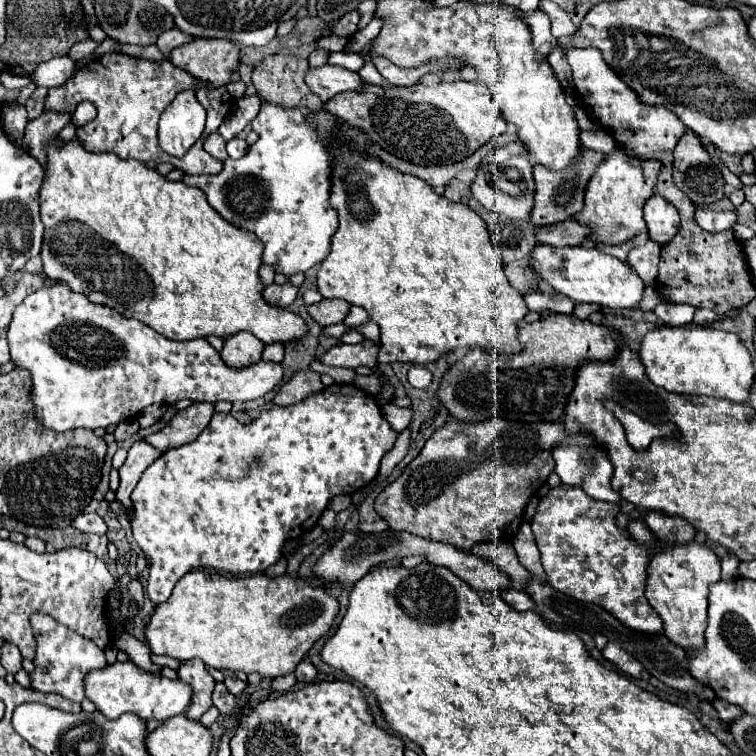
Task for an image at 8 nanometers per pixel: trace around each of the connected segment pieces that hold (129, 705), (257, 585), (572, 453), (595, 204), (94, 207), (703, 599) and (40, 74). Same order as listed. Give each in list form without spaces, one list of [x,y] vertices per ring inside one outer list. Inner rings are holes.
[[[116,662],[106,666],[104,670],[90,670],[84,676],[84,692],[86,692],[86,698],[94,702],[96,708],[110,720],[116,720],[124,712],[132,712],[144,720],[156,718],[160,722],[172,716],[184,714],[192,696],[192,690],[188,684],[180,680],[164,678],[160,674],[146,672],[138,668],[134,662]]]
[[[192,570],[176,582],[172,596],[166,604],[156,606],[146,626],[146,642],[150,652],[172,656],[176,660],[198,658],[210,668],[260,674],[262,678],[278,678],[292,674],[310,646],[328,632],[334,616],[338,614],[338,600],[326,594],[322,586],[308,586],[300,578],[288,574],[268,578],[266,574],[246,578],[224,578],[216,572]]]
[[[570,434],[566,436],[566,440],[562,444],[556,446],[556,450],[552,450],[552,456],[556,460],[556,474],[560,476],[560,480],[564,484],[572,484],[572,486],[580,486],[584,488],[584,492],[592,498],[604,500],[604,502],[618,502],[618,494],[610,488],[610,478],[612,478],[612,464],[608,460],[608,456],[604,454],[604,450],[592,442],[592,438],[588,434]]]
[[[614,150],[604,158],[600,168],[596,168],[592,180],[586,186],[586,202],[576,222],[590,228],[588,240],[594,244],[618,246],[626,240],[632,240],[636,234],[646,232],[646,222],[642,218],[644,202],[654,194],[656,180],[662,168],[660,160],[636,160],[630,156],[618,156],[620,150]]]
[[[58,136],[50,138],[46,142],[46,176],[44,176],[44,182],[40,188],[40,218],[46,228],[40,258],[44,264],[44,274],[48,278],[68,284],[70,290],[86,294],[86,298],[90,298],[92,302],[108,306],[108,308],[116,310],[118,314],[124,314],[124,318],[136,318],[136,320],[144,322],[146,326],[154,328],[156,332],[164,334],[170,340],[192,340],[192,338],[210,336],[210,334],[226,338],[240,330],[246,330],[246,332],[254,334],[256,338],[260,338],[264,344],[272,344],[272,342],[284,344],[284,342],[296,340],[306,334],[306,324],[300,316],[296,316],[294,312],[288,312],[284,308],[274,308],[268,302],[264,302],[264,298],[262,298],[264,286],[258,278],[258,268],[262,266],[260,256],[262,256],[264,244],[250,232],[238,230],[236,226],[232,226],[230,222],[220,218],[220,214],[206,202],[204,192],[200,192],[198,188],[190,188],[184,182],[172,182],[172,180],[160,176],[156,170],[146,168],[138,160],[122,160],[110,152],[88,152],[84,148],[84,144],[76,138],[74,140],[60,140]]]
[[[690,542],[686,546],[674,546],[670,550],[654,554],[648,566],[646,598],[650,606],[660,614],[664,622],[664,634],[670,642],[684,650],[692,646],[704,646],[704,626],[708,626],[708,586],[720,580],[720,560],[704,544]]]
[[[62,56],[62,58],[52,58],[48,62],[38,64],[32,74],[32,80],[36,86],[58,88],[74,74],[76,74],[76,62],[70,60],[68,56]]]

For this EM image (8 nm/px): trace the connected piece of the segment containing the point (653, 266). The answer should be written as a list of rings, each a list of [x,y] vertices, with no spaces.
[[[648,240],[644,246],[634,248],[628,254],[628,264],[632,270],[636,270],[640,274],[640,278],[646,284],[652,284],[656,280],[658,274],[658,258],[660,258],[660,246],[652,240]]]

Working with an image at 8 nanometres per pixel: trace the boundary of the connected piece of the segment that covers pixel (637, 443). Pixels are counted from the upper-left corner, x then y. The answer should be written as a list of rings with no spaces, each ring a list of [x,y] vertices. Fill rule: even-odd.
[[[608,404],[610,410],[614,412],[614,416],[622,422],[622,426],[626,428],[626,438],[628,442],[636,448],[636,450],[644,450],[654,438],[660,436],[674,436],[676,430],[672,424],[664,424],[664,426],[654,426],[646,420],[642,420],[640,416],[622,410],[618,404]]]

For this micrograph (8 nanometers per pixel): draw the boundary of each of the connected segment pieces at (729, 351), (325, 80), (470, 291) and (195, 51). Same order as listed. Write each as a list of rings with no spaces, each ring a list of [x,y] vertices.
[[[694,322],[676,328],[662,326],[648,332],[640,346],[640,360],[646,366],[646,376],[656,386],[676,394],[702,394],[732,402],[748,402],[754,382],[752,356],[740,338],[732,332],[706,328]]]
[[[326,64],[322,68],[310,68],[306,74],[306,84],[316,96],[320,96],[322,102],[328,102],[330,98],[334,98],[340,92],[358,90],[360,84],[364,84],[364,82],[362,82],[360,74],[356,74],[356,72]]]
[[[320,108],[308,116],[308,122],[316,126],[320,142],[328,146],[334,158],[330,202],[340,218],[338,232],[332,238],[332,252],[318,270],[318,292],[324,298],[342,298],[362,306],[372,316],[382,332],[378,362],[428,364],[462,346],[480,346],[492,354],[520,350],[516,332],[528,308],[522,294],[510,286],[504,274],[502,256],[490,242],[486,222],[468,206],[438,196],[428,182],[412,174],[400,174],[380,158],[352,148],[340,138],[342,118]]]
[[[194,38],[192,42],[172,50],[168,58],[178,68],[212,86],[224,86],[232,80],[240,80],[238,46],[230,40]]]

